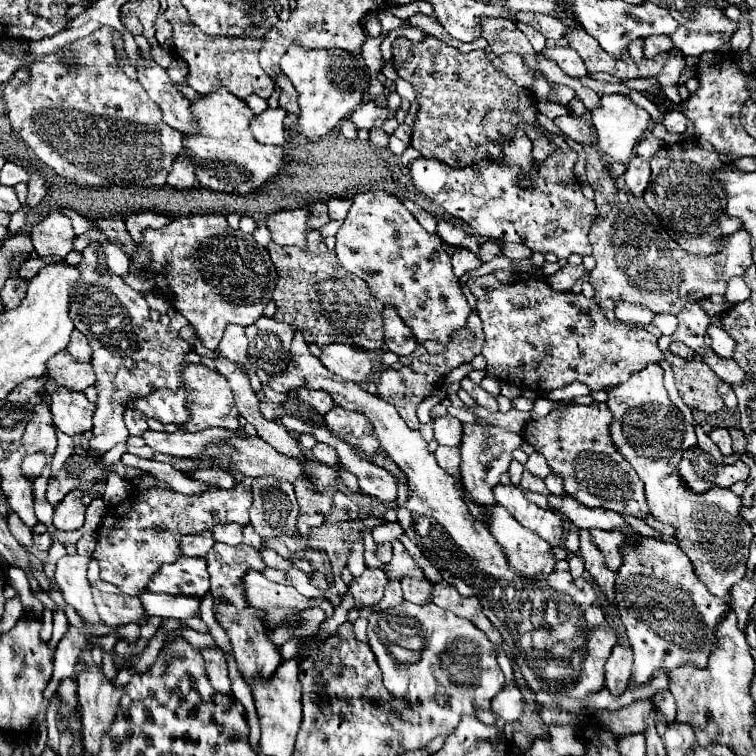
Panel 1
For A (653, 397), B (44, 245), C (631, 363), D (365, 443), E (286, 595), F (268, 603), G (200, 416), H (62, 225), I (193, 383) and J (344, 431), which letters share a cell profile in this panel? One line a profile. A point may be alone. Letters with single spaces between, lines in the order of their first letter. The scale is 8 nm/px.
A
B H
C
D J
E F
G I

